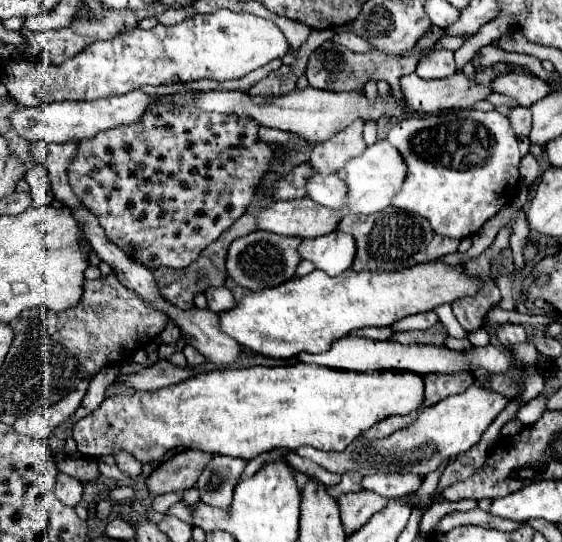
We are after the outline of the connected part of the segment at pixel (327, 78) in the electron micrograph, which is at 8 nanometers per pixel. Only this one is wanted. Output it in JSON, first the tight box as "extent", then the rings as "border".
{"extent":[307,42,417,98],"border":[[[323,42],[311,56],[307,64],[307,80],[311,86],[321,88],[321,90],[331,90],[331,92],[343,92],[343,90],[355,90],[367,80],[385,80],[389,82],[391,90],[396,98],[401,93],[399,88],[399,78],[405,74],[415,72],[417,58],[395,58],[395,56],[385,56],[381,52],[351,52],[345,46],[339,46],[335,42]]]}

